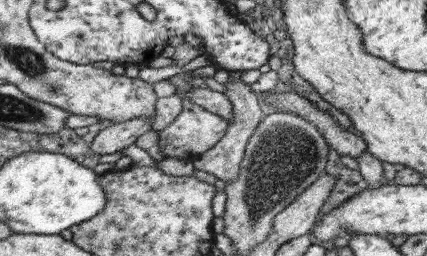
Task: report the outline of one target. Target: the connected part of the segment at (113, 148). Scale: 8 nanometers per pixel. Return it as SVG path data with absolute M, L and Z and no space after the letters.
M143 117L124 120L109 125L92 138L90 149L98 155L113 154L131 146L138 136L150 129L150 122Z

